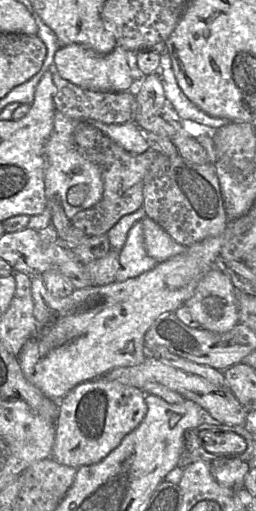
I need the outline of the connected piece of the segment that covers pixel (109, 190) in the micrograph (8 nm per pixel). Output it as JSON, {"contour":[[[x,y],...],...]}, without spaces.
{"contour":[[[86,121],[77,124],[73,137],[80,153],[100,168],[103,194],[95,205],[75,214],[71,222],[83,234],[106,234],[121,217],[142,207],[144,179],[150,165],[160,152],[149,148],[140,155],[130,153]]]}

